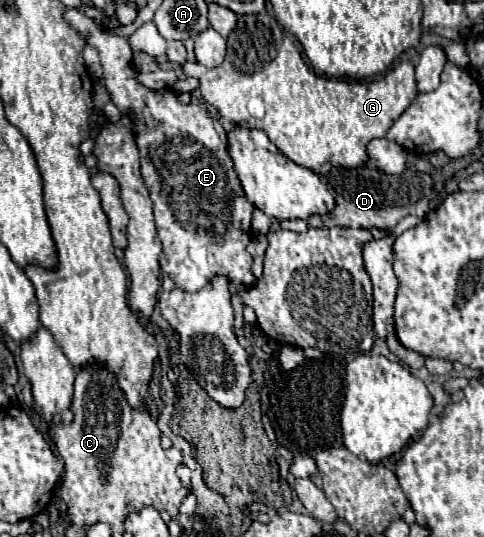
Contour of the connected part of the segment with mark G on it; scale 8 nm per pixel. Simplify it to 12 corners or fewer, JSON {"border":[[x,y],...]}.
{"border":[[279,25],[265,67],[205,69],[201,95],[315,171],[361,167],[417,97],[383,79],[317,77]]}

